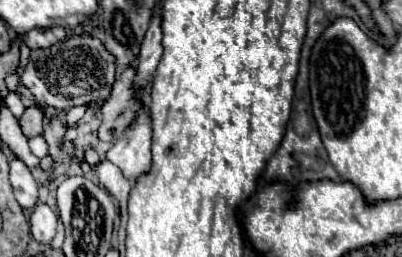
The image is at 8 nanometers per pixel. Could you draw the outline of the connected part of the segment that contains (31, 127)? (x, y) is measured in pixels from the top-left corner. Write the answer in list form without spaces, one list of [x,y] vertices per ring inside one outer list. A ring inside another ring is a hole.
[[[30,105],[26,107],[24,115],[20,117],[20,125],[22,125],[22,131],[26,137],[36,137],[36,135],[42,135],[42,121],[44,121],[44,115],[42,111],[36,107],[36,105]]]

